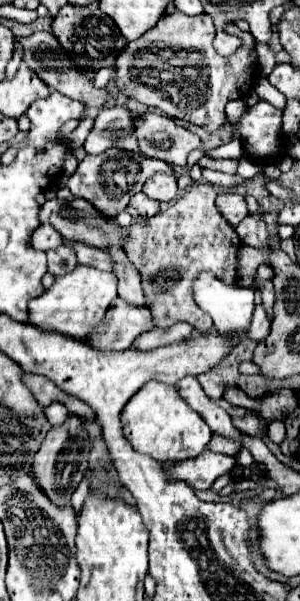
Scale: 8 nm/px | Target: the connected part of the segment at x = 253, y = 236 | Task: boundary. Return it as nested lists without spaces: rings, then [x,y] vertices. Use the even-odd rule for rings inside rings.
[[[247,215],[237,227],[235,227],[237,235],[243,235],[243,243],[269,251],[269,233],[267,233],[267,225],[257,217],[257,215]]]

